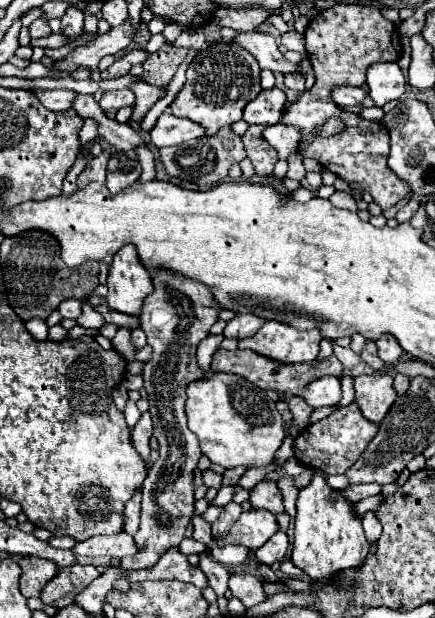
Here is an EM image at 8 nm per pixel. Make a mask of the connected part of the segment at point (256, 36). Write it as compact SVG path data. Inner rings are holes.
M247 31L247 33L239 33L235 43L245 47L259 61L261 69L269 69L269 71L281 73L281 75L291 75L291 73L305 75L299 63L289 63L283 57L273 35L259 33L259 31Z

